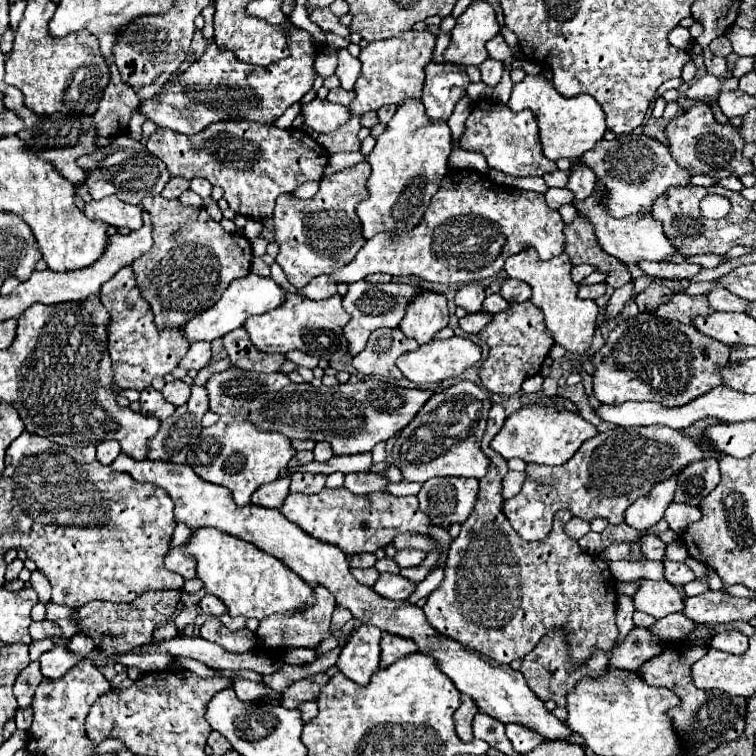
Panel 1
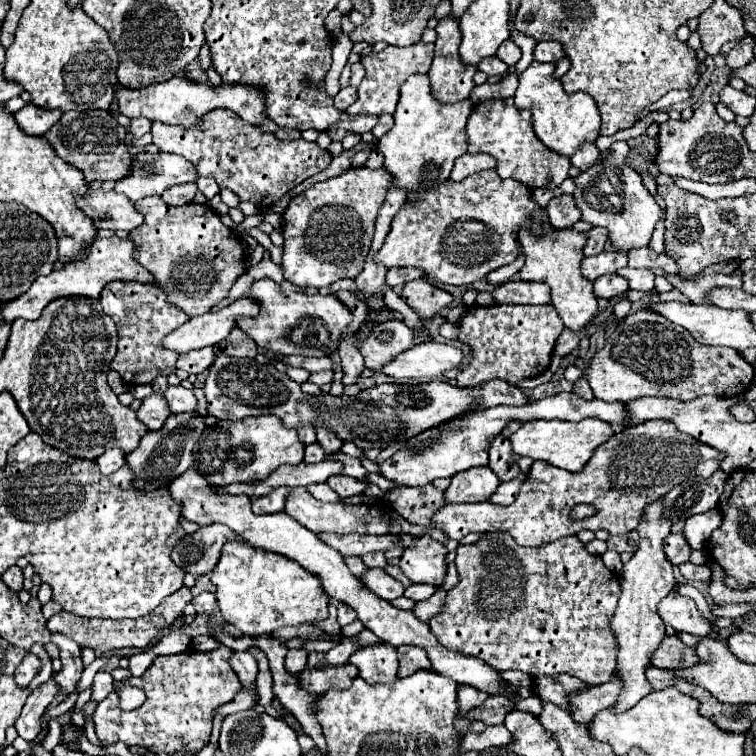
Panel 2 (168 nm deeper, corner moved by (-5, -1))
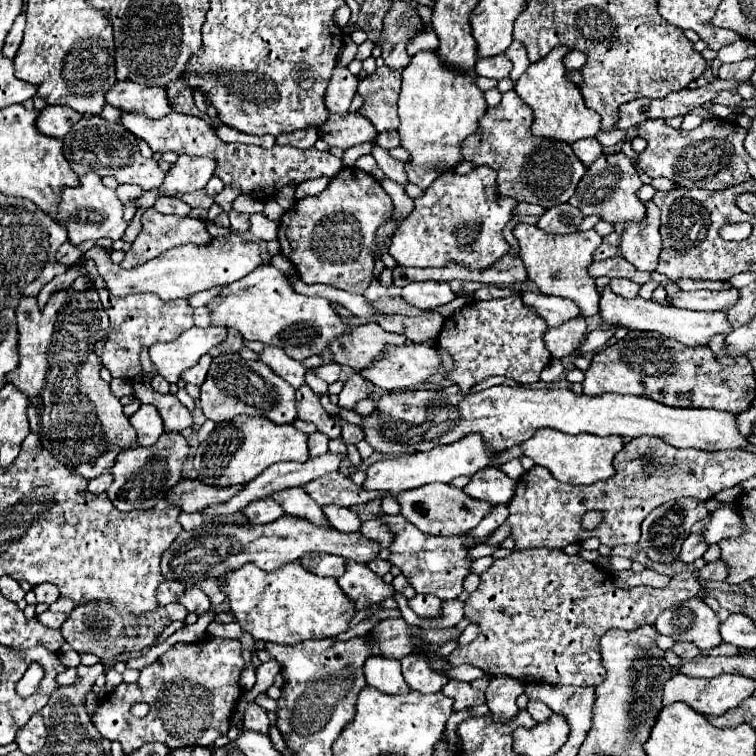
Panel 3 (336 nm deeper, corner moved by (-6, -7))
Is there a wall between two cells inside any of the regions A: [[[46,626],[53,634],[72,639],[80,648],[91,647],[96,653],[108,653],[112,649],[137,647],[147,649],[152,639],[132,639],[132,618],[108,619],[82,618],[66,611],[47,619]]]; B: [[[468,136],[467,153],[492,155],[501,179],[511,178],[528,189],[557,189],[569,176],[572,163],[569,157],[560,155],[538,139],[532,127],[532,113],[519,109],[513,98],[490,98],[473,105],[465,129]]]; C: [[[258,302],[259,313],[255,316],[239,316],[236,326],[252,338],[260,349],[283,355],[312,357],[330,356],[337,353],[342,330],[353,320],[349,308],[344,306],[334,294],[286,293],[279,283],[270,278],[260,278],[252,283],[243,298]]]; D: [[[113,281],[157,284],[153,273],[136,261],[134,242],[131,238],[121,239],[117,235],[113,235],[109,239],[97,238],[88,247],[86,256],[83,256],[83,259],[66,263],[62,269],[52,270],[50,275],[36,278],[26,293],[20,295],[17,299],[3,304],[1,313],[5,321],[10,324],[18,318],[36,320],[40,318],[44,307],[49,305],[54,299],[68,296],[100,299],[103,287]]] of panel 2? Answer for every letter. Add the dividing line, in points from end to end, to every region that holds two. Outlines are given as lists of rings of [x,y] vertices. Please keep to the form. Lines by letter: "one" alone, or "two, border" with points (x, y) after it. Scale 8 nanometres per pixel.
A: one
B: one
C: one
D: one

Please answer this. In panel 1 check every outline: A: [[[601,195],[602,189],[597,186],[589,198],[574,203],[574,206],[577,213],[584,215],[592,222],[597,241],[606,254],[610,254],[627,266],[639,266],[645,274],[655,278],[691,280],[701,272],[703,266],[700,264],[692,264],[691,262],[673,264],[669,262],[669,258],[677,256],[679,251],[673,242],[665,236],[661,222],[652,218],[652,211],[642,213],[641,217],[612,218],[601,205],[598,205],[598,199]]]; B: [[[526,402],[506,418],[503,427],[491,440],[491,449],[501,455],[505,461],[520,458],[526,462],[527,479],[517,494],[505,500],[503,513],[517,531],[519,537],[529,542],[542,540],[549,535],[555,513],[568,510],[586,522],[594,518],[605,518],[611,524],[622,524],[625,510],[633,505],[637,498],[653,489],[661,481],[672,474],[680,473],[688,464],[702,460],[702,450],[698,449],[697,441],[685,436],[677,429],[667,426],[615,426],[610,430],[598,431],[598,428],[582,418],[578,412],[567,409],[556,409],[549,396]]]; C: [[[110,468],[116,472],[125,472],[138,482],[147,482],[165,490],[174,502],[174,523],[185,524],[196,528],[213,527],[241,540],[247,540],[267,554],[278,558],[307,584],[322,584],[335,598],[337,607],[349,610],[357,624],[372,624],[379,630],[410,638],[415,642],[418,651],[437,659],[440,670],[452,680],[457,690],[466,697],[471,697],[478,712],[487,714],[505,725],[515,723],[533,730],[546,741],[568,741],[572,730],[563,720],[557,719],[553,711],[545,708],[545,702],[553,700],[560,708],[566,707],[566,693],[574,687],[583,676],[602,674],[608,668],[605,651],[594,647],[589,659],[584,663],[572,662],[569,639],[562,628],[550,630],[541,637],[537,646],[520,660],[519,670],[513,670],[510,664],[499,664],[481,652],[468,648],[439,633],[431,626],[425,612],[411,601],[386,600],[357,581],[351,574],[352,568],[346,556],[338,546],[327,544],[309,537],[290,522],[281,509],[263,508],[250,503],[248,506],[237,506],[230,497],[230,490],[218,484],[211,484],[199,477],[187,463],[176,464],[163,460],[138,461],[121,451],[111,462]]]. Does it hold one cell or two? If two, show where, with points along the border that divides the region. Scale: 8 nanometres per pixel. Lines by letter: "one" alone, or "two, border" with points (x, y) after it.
A: two, border (668, 262), (644, 260), (637, 265)
B: two, border (598, 431), (595, 435), (589, 437), (566, 461), (558, 465), (536, 462), (526, 463)
C: two, border (518, 670), (526, 684), (545, 701)

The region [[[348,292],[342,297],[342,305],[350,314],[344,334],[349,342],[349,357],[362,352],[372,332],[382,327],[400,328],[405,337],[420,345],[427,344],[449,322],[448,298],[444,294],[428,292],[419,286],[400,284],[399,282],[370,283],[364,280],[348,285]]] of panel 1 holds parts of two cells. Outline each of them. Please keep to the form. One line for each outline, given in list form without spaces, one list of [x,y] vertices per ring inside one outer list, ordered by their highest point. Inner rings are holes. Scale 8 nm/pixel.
[[[364,280],[352,282],[348,285],[348,292],[342,297],[342,305],[350,314],[349,323],[345,325],[344,334],[349,342],[349,357],[356,356],[362,352],[372,332],[382,327],[397,329],[403,320],[408,305],[416,301],[424,290],[419,286],[411,284],[400,284],[399,282],[370,283]]]
[[[424,291],[416,301],[408,305],[398,328],[405,337],[420,345],[427,344],[448,325],[450,315],[447,300],[444,294]]]

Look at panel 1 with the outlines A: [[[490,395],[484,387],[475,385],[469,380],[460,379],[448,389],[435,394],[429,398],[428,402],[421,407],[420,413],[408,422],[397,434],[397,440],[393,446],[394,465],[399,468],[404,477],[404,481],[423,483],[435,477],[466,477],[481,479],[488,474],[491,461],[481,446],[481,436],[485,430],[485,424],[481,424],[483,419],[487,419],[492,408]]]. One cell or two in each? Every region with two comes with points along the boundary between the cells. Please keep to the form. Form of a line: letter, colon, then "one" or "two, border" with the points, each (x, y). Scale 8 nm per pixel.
A: one

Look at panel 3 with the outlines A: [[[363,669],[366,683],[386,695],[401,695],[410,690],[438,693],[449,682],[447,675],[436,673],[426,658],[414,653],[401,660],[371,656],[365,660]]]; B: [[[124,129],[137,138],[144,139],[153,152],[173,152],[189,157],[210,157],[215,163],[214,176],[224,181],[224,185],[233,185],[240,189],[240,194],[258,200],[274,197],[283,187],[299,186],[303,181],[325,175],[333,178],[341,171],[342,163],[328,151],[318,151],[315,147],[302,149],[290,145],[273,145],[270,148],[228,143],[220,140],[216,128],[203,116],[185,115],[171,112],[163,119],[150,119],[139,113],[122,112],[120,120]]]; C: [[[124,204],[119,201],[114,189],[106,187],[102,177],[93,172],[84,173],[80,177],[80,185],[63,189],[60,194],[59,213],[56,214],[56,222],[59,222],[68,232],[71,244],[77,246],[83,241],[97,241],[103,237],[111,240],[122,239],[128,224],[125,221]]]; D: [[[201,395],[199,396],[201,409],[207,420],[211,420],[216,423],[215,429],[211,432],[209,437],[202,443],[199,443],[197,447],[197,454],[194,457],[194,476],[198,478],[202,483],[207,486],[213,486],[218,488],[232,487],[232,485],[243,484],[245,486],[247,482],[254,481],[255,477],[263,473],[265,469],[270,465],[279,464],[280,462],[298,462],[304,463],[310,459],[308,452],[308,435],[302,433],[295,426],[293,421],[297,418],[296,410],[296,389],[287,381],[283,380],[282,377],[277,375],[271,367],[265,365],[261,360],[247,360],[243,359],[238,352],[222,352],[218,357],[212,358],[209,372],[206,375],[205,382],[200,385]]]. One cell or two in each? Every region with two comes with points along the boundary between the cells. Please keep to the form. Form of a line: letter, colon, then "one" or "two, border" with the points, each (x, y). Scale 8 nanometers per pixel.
A: two, border (400, 660), (401, 674), (410, 689)
B: one
C: one
D: two, border (216, 423), (235, 416), (248, 415), (263, 416), (277, 424), (292, 424)

